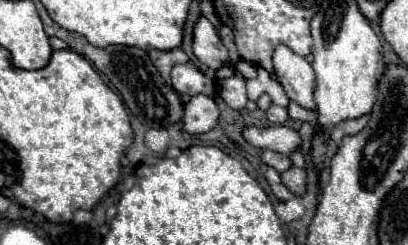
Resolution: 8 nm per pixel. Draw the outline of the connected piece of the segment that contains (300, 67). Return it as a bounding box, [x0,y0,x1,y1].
[273,46,315,110]

